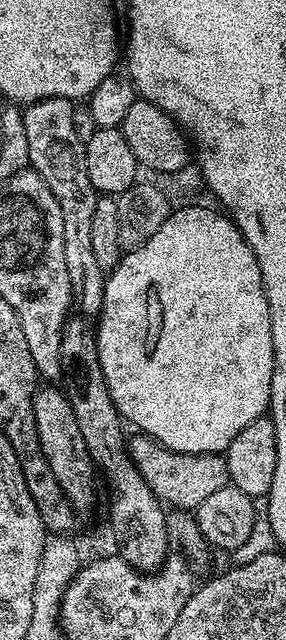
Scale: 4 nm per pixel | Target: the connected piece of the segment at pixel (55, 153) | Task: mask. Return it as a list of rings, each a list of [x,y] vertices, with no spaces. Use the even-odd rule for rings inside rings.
[[[43,98],[41,102],[33,102],[23,107],[24,127],[26,128],[26,144],[28,145],[28,166],[38,172],[46,180],[50,192],[54,192],[54,200],[58,200],[58,208],[62,208],[62,244],[66,251],[66,272],[70,275],[70,288],[74,306],[81,315],[99,315],[104,295],[104,279],[106,272],[94,256],[94,243],[90,241],[96,199],[98,197],[94,184],[90,184],[90,176],[86,172],[85,143],[78,140],[78,132],[74,132],[74,112],[77,107],[70,98]]]

